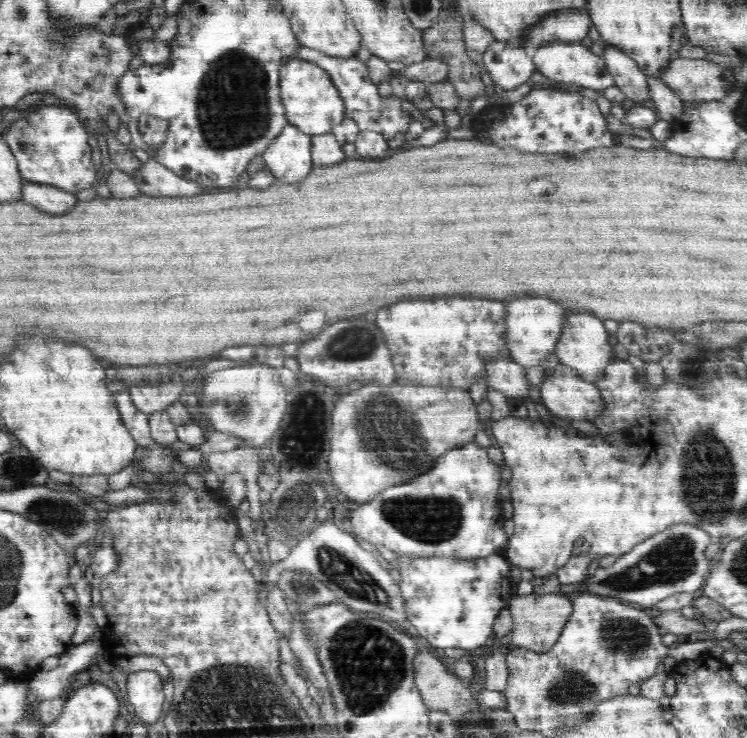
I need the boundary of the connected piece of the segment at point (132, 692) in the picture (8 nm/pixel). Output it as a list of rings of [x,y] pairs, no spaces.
[[[143,670],[130,673],[127,678],[127,694],[130,704],[143,722],[156,722],[164,708],[164,682],[158,673]]]

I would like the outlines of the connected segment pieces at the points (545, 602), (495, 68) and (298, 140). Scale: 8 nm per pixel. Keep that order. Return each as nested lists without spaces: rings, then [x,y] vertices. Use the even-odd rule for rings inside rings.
[[[560,592],[543,595],[536,593],[514,594],[508,606],[513,620],[511,647],[521,647],[536,653],[548,652],[560,638],[560,633],[572,614],[572,604],[573,602]]]
[[[494,42],[483,56],[483,64],[494,82],[505,92],[528,82],[536,71],[533,58],[518,44]]]
[[[288,123],[262,155],[266,170],[284,182],[298,182],[312,172],[311,136]]]

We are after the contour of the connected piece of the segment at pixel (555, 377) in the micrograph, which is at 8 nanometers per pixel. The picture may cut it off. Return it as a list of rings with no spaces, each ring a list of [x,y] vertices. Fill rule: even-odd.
[[[560,363],[553,369],[545,369],[545,379],[540,385],[540,400],[553,414],[566,420],[592,422],[604,410],[605,402],[595,383],[582,380],[572,368]]]

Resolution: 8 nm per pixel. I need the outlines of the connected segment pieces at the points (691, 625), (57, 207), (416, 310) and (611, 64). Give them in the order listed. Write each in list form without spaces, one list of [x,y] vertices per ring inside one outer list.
[[[655,607],[640,609],[648,611],[663,635],[672,633],[680,636],[682,640],[687,640],[692,634],[704,634],[704,630],[709,628],[707,623],[700,618],[686,619],[678,610],[660,612]]]
[[[24,182],[19,200],[48,214],[64,214],[78,202],[71,192],[31,182]]]
[[[454,296],[440,300],[396,302],[388,308],[382,308],[372,319],[392,353],[396,383],[468,389],[475,382],[484,382],[484,363],[488,359],[509,358],[505,343],[505,314],[506,304],[500,304],[498,300],[466,300],[462,296]]]
[[[607,45],[602,54],[608,73],[614,77],[615,86],[630,100],[640,105],[650,99],[647,77],[622,50]]]

